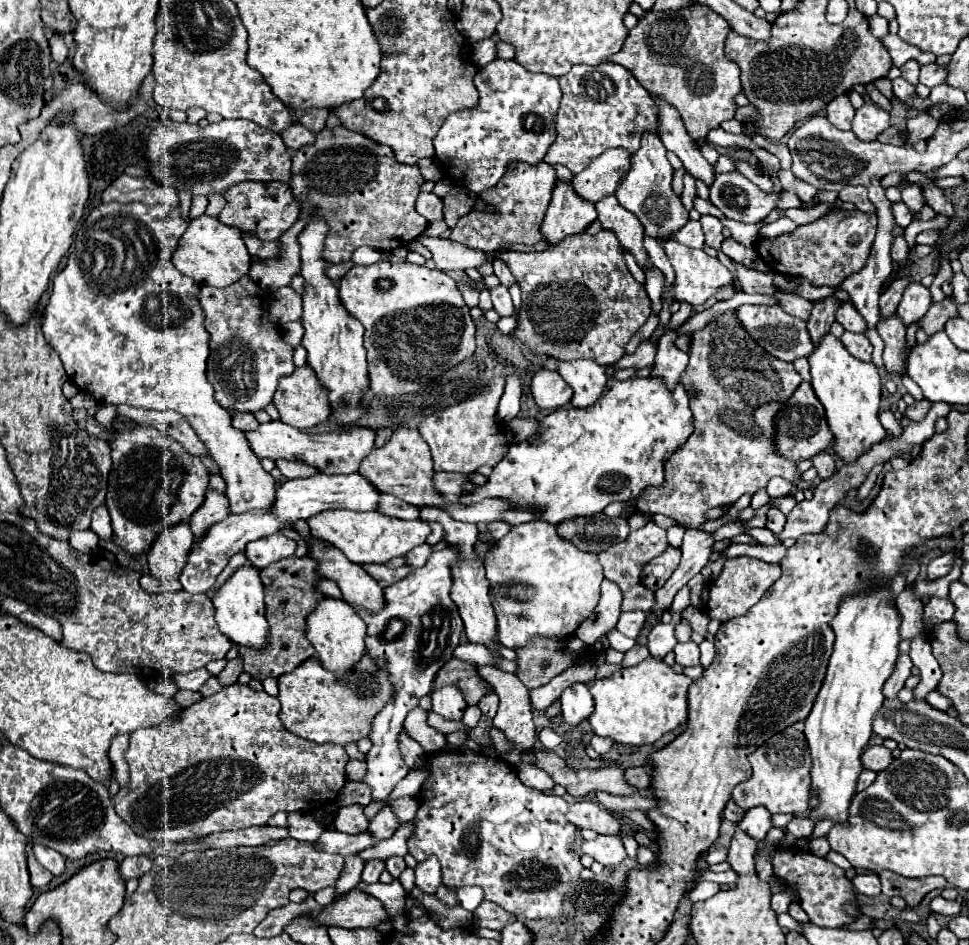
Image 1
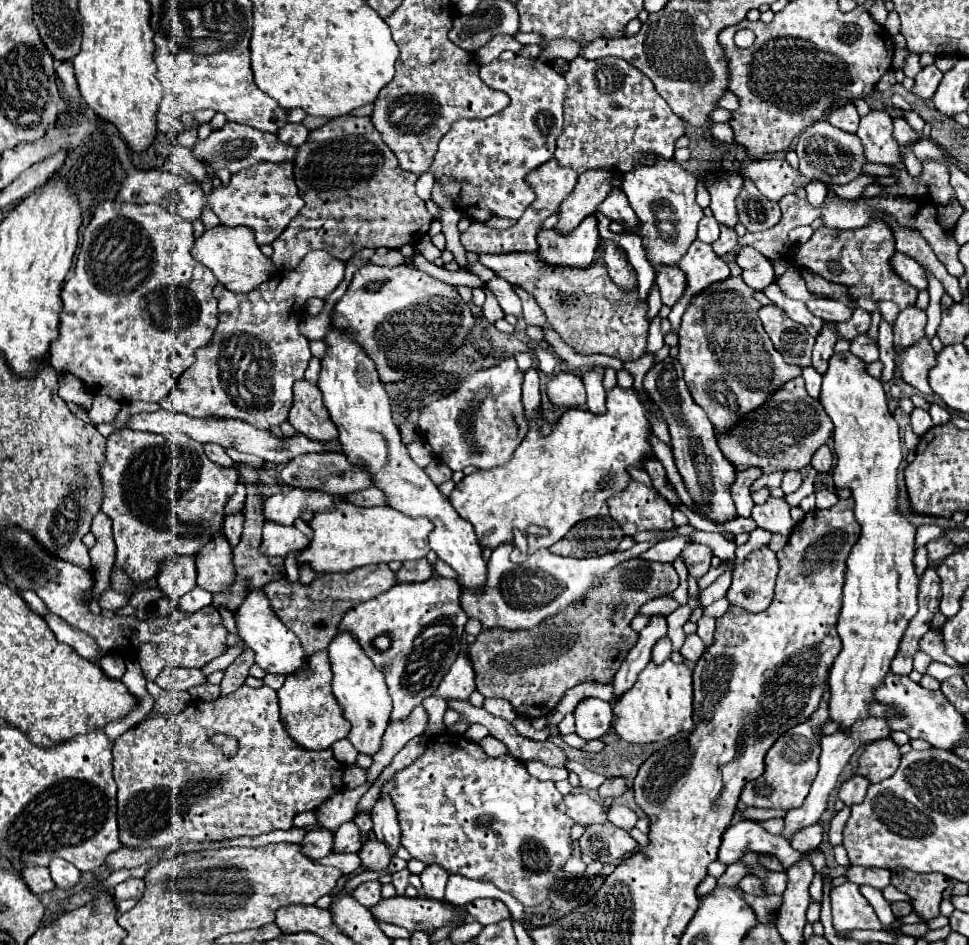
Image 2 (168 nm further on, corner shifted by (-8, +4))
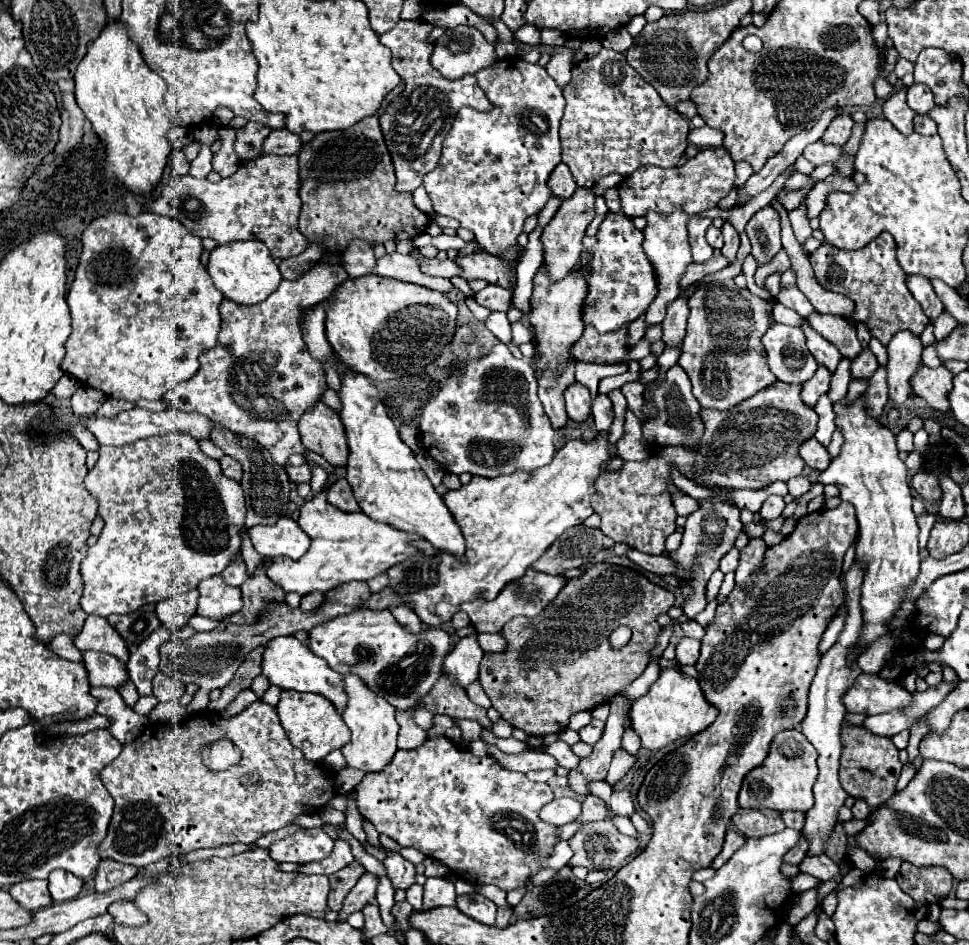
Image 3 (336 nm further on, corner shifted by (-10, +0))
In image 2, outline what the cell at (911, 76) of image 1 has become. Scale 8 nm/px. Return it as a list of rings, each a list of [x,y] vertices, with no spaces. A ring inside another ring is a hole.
[[[911,54],[905,62],[905,68],[903,68],[905,76],[909,78],[915,78],[919,72],[921,72],[921,64],[919,64],[919,54]]]

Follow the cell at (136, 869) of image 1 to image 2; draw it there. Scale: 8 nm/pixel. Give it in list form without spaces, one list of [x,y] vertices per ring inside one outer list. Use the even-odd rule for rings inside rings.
[[[129,878],[129,880],[115,886],[113,896],[119,898],[119,900],[123,900],[123,898],[141,898],[143,888],[145,888],[143,878]]]

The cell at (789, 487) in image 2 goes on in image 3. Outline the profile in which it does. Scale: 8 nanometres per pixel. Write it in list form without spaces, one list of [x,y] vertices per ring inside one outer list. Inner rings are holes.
[[[795,476],[795,478],[787,480],[787,486],[789,486],[789,494],[793,498],[799,498],[799,496],[803,496],[811,488],[811,482],[805,476]]]

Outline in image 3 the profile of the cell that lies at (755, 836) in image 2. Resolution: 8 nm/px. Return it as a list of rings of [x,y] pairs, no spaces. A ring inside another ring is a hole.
[[[729,830],[727,834],[725,834],[725,842],[723,842],[723,850],[719,852],[719,856],[711,862],[711,868],[713,870],[719,870],[719,866],[723,866],[741,846],[745,844],[745,838],[739,834],[739,832],[735,832],[735,830]]]

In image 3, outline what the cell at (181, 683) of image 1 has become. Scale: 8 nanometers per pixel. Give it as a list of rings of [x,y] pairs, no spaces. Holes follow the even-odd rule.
[[[157,674],[153,678],[153,696],[159,700],[159,702],[167,702],[167,700],[177,700],[185,694],[185,686],[171,678],[171,676],[165,676],[165,674]]]

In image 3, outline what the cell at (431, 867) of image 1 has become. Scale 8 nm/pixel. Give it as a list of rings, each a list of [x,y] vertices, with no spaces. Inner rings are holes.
[[[427,878],[423,910],[431,910],[439,906],[455,906],[455,886],[445,878]]]

